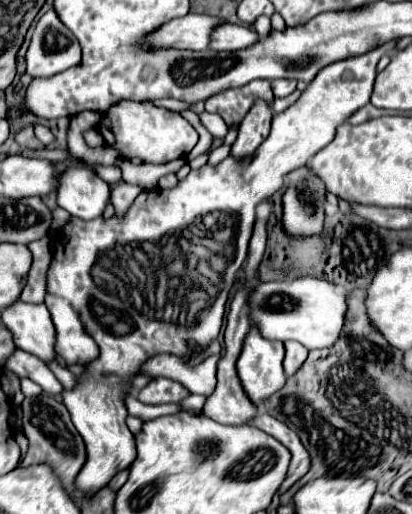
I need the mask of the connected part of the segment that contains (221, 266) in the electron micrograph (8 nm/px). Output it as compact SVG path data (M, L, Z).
M374 49L362 57L350 57L322 69L292 107L274 115L270 135L252 153L250 161L228 155L214 167L206 163L204 167L190 171L188 177L178 181L172 189L142 191L124 217L112 215L110 219L104 219L100 215L92 221L70 217L60 229L60 237L54 241L52 261L46 271L46 293L70 301L78 311L86 333L94 337L100 349L100 355L86 365L76 387L62 393L64 405L72 415L72 423L86 443L88 461L76 477L76 485L82 491L98 491L108 485L120 469L132 465L136 459L136 443L134 435L126 427L128 411L124 405L124 399L132 389L132 379L154 355L170 353L192 357L196 349L208 349L212 341L218 339L228 291L246 259L258 203L274 195L284 185L284 177L290 171L300 169L300 165L304 167L316 151L332 141L336 127L370 101L376 63L382 55L382 49Z

